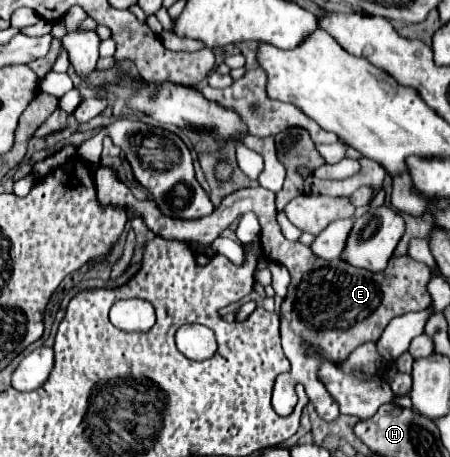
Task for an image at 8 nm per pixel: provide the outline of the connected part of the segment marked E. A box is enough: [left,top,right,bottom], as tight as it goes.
[93,165,433,421]

